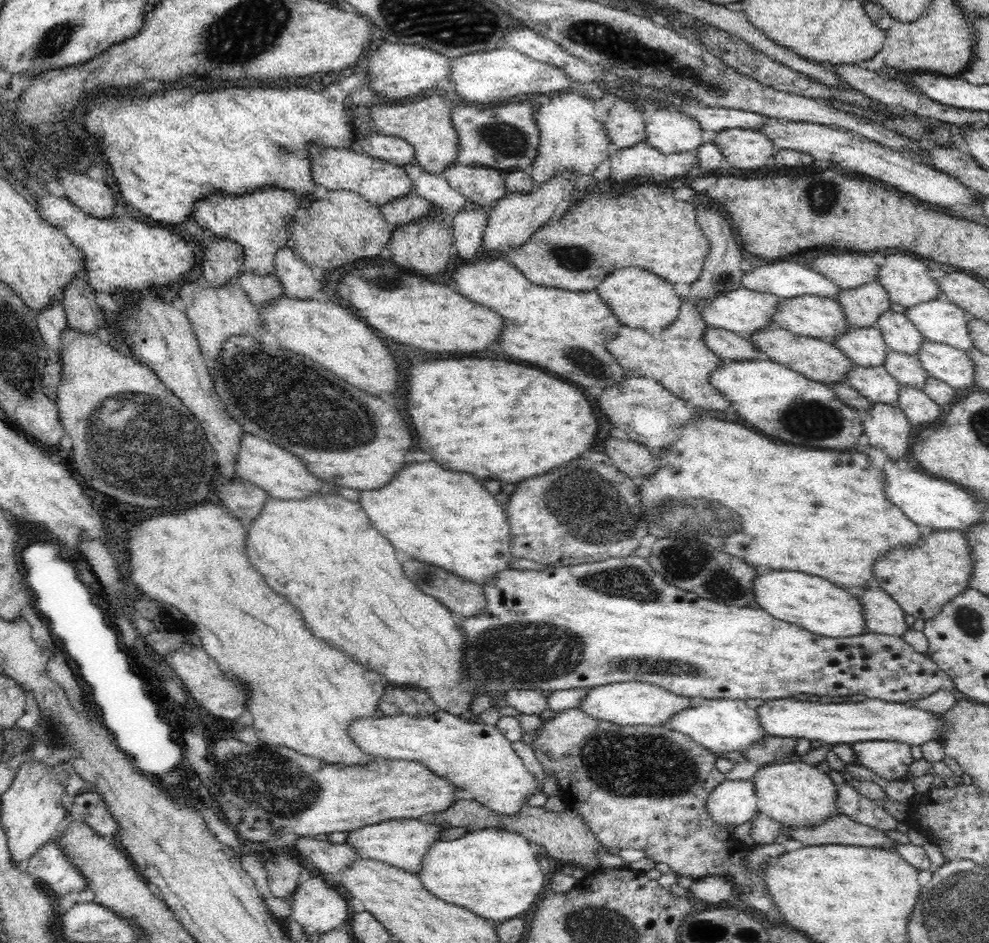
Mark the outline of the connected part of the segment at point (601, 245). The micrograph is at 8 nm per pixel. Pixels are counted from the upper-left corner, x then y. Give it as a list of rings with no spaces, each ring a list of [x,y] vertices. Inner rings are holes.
[[[640,184],[624,188],[614,198],[608,198],[606,192],[593,187],[592,194],[578,204],[570,205],[560,220],[551,219],[523,245],[510,248],[504,258],[532,284],[570,291],[594,291],[608,270],[624,266],[640,266],[666,282],[691,285],[704,270],[709,248],[708,239],[702,236],[702,230],[696,224],[692,204],[680,198],[674,199],[671,188]]]

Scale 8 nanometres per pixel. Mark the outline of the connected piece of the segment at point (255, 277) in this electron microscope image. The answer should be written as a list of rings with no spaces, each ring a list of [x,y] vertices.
[[[242,271],[236,278],[238,285],[257,307],[283,297],[285,292],[275,273],[259,275],[252,271]]]

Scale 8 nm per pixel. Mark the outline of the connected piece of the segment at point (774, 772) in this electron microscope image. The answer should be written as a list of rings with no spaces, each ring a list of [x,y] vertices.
[[[789,759],[781,764],[765,765],[751,780],[754,780],[758,812],[780,823],[782,834],[786,834],[788,827],[811,827],[832,815],[839,815],[837,794],[842,790],[834,786],[826,773],[804,761]]]

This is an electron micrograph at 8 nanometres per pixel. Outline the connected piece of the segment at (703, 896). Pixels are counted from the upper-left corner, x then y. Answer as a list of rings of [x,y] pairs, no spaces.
[[[708,876],[694,879],[688,892],[688,895],[695,900],[718,904],[724,902],[724,900],[734,900],[737,891],[732,880],[726,877]]]

